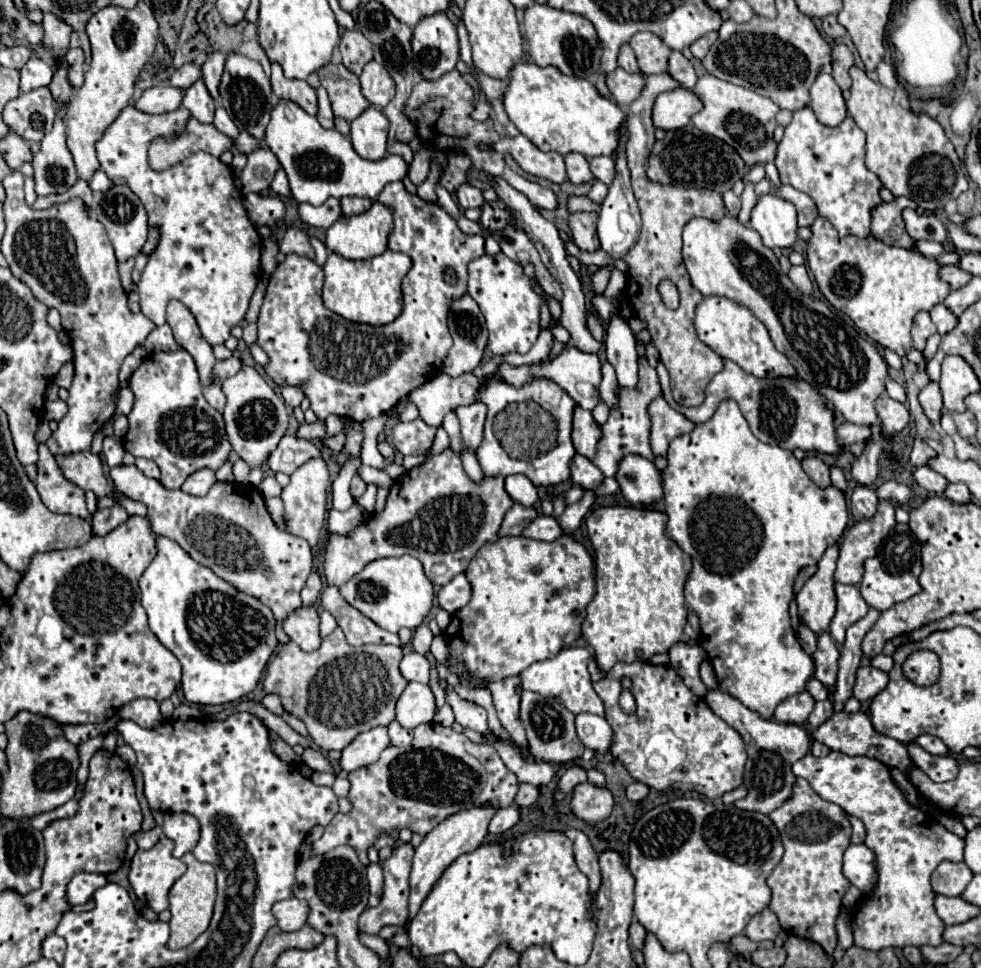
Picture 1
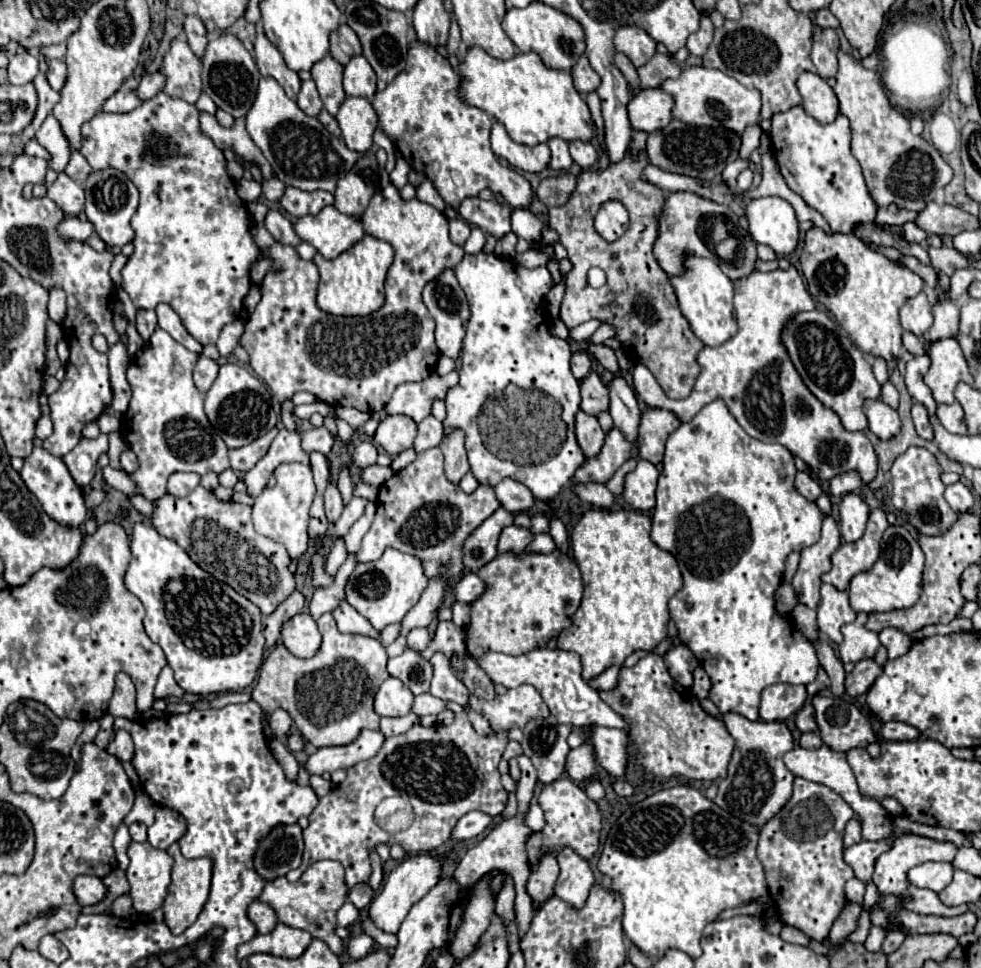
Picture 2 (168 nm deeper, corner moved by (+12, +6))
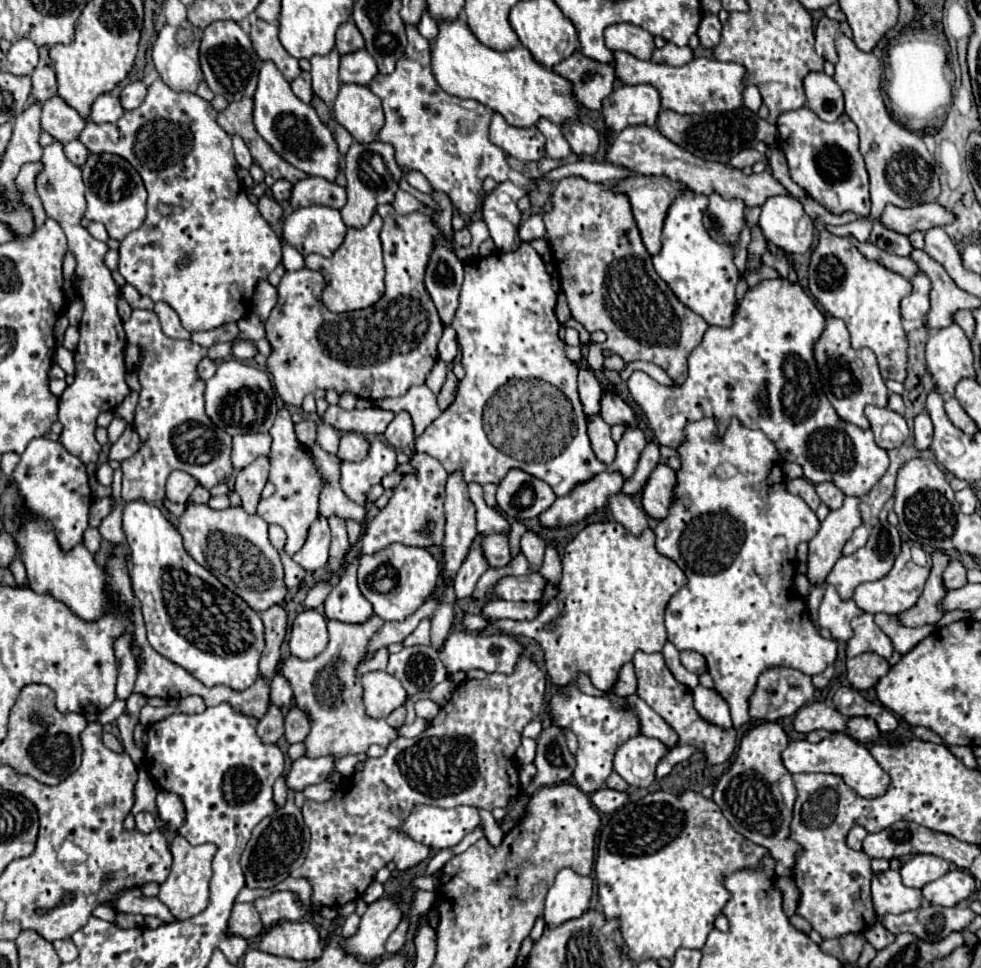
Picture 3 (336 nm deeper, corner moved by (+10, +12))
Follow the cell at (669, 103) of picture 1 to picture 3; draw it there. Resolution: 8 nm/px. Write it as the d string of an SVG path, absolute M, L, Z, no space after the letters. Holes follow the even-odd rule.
M621 85L605 99L601 115L617 133L625 127L647 125L655 127L661 111L661 95L649 85Z

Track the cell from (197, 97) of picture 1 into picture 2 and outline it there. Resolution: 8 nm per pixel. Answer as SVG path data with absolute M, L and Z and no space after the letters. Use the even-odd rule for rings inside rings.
M171 41L171 49L165 53L159 71L167 77L163 91L169 97L177 97L187 103L197 101L201 93L201 59L185 41Z

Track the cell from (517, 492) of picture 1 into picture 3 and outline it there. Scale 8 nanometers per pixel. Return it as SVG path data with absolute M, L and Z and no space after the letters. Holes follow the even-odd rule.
M511 469L497 485L497 507L517 521L541 515L553 501L555 495L551 487L521 469Z

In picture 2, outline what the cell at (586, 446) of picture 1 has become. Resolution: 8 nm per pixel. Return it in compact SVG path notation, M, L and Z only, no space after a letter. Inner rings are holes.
M583 411L577 413L577 423L575 423L575 433L577 441L585 453L585 457L597 457L599 449L605 443L605 433L599 427L599 421Z

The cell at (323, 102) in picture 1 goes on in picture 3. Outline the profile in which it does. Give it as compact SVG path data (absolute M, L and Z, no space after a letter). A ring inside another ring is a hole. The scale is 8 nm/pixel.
M301 71L301 75L291 83L291 89L303 103L311 103L313 89L311 89L311 75L307 71Z

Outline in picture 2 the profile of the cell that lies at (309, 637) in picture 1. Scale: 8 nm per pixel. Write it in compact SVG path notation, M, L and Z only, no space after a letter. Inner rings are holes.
M299 613L291 617L281 631L283 645L301 659L309 659L319 651L321 633L317 631L317 623L309 613Z

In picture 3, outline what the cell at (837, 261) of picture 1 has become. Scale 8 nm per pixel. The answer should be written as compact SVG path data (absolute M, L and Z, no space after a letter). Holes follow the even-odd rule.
M821 231L809 263L809 291L823 305L827 315L845 321L853 349L869 347L875 353L883 379L905 381L907 335L901 325L899 303L911 291L911 281L907 277L889 271L879 261L863 257L847 237Z

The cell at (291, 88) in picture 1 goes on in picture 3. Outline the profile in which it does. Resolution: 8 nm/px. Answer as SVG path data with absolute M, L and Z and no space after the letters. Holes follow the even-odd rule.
M253 19L251 21L251 43L255 47L255 53L259 55L259 59L263 61L271 61L279 67L279 71L283 73L283 77L291 83L299 73L299 63L297 59L293 59L283 45L279 43L277 37L277 25L267 23L263 19Z

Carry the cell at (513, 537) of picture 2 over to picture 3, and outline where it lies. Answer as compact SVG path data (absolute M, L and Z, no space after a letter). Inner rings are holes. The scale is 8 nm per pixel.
M493 533L483 539L485 547L485 557L491 567L503 567L511 559L511 549L509 549L509 533Z

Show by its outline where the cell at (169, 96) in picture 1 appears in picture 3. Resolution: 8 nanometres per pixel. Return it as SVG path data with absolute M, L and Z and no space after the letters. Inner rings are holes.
M105 93L105 95L95 99L89 119L95 123L111 123L111 121L117 121L123 113L125 113L125 109L121 105L119 95Z

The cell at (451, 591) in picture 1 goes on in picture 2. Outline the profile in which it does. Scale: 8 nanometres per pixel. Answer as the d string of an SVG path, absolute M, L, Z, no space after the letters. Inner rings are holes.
M475 573L461 577L457 581L457 585L455 585L457 601L465 601L465 603L477 601L485 591L487 591L487 583L479 575L475 575Z

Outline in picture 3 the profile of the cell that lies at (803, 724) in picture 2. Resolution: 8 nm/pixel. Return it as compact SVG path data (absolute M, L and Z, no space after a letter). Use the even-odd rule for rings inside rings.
M813 701L801 707L801 711L797 711L793 725L795 731L799 733L811 733L817 729L835 733L835 731L845 731L845 717L835 707L829 707L823 701Z

